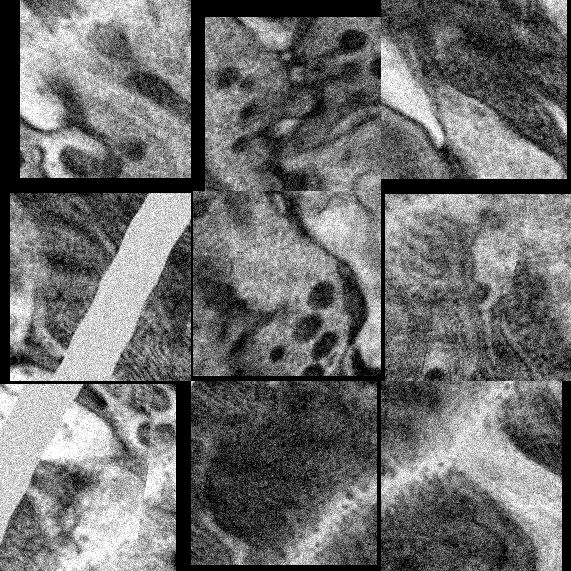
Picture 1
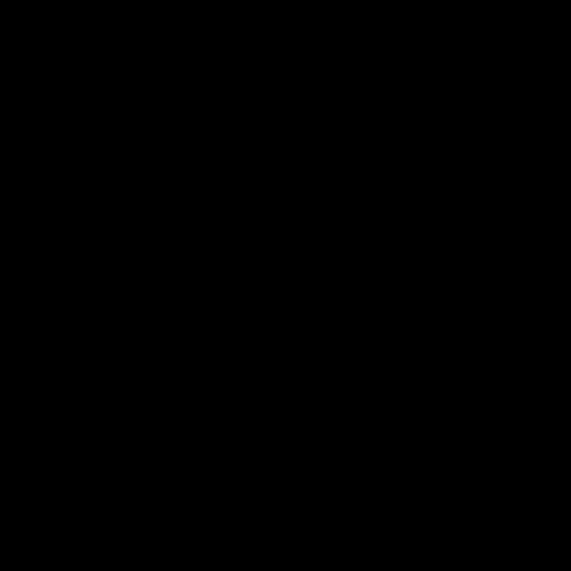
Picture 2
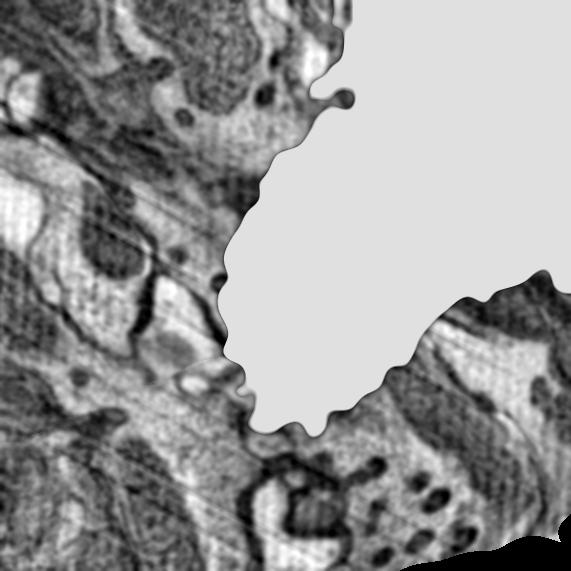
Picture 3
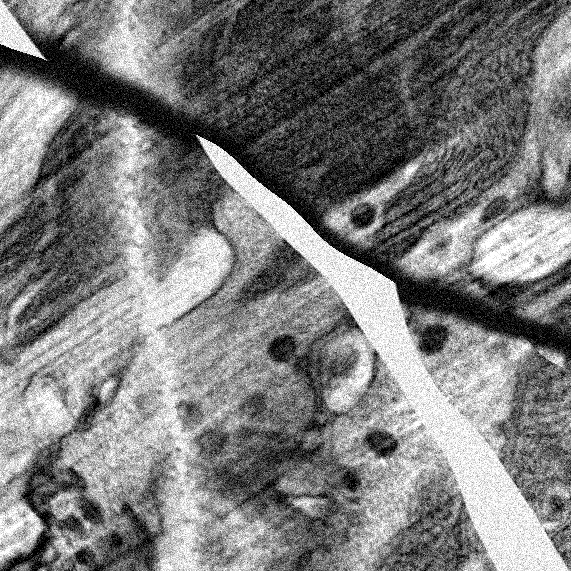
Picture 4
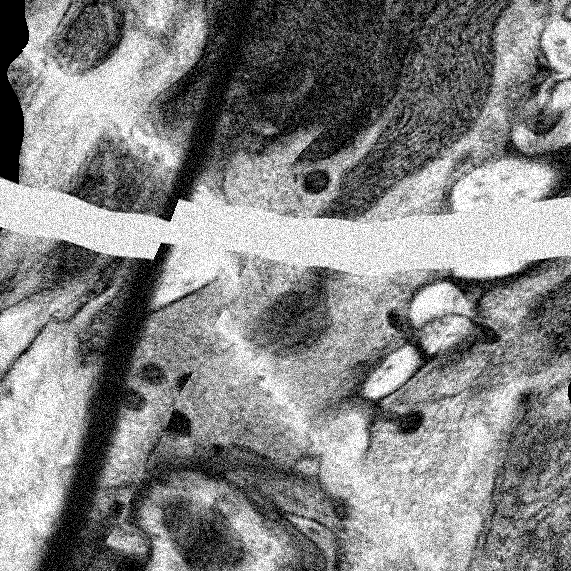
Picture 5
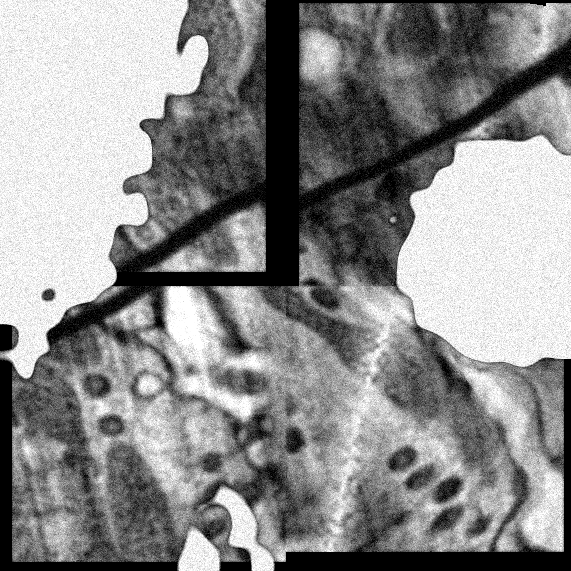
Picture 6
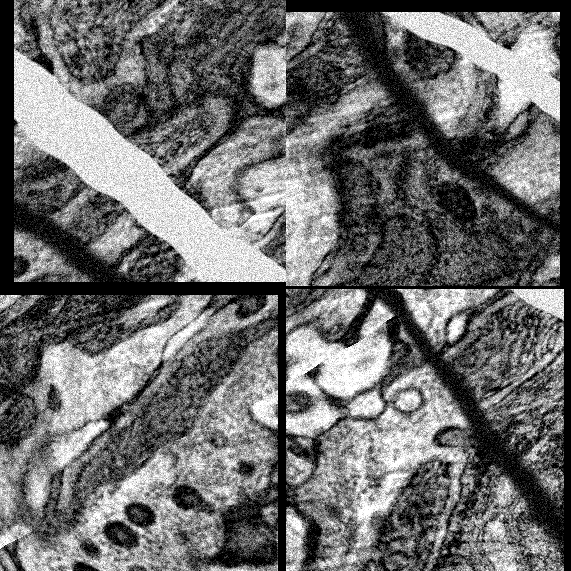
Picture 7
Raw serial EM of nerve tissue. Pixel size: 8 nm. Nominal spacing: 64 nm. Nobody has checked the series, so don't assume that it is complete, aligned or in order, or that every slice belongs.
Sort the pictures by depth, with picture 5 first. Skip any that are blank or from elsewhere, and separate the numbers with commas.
5, 4, 1, 6, 7, 3

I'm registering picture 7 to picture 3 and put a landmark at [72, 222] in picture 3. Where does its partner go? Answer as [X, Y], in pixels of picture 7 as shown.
[223, 204]

